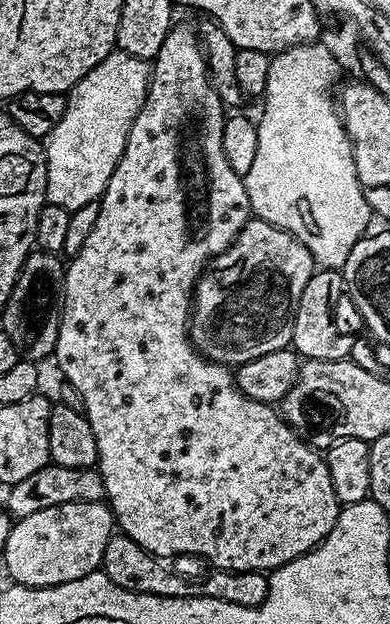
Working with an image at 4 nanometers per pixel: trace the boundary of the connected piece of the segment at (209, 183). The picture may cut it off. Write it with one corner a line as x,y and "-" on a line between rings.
178,22
167,33
163,49
159,49
159,53
151,60
147,97
131,125
123,157
119,165
115,165
115,173
111,173
107,189
101,194
99,218
95,220
87,241
83,241
83,245
68,260
65,268
65,306
61,309
55,360
57,359
58,369
65,374
64,382
73,385
83,397
86,406
85,420
91,425
91,433
95,433
96,470
100,471
105,486
107,506
123,534
158,557
198,555
210,563
210,568
219,571
272,573
277,567
287,565
287,561
295,561
312,547
319,546
327,533
331,533
337,516
341,514
342,504
337,502
335,488
331,486
331,473
327,473
324,454
298,435
285,422
276,406
260,403
243,394
237,388
234,372
225,364
213,363
200,355
189,340
189,316
197,278
209,266
214,255
223,253
233,244
235,237
251,217
245,180
235,173
235,169
231,169
227,153
223,153
223,125
226,118
227,108
209,79
209,70
196,30

